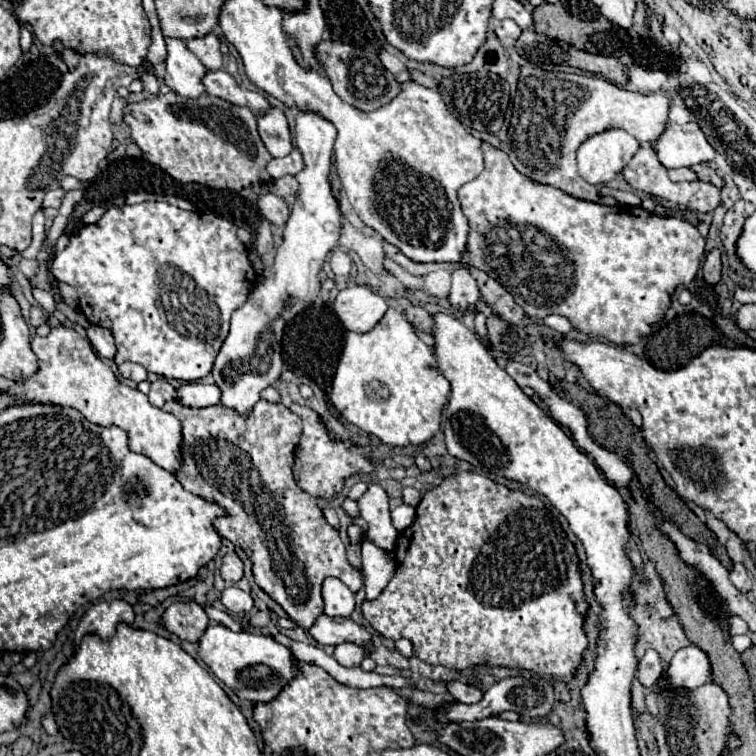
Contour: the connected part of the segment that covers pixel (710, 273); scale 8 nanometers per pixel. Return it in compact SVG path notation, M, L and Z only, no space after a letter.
M710 250L706 254L706 262L704 262L702 270L704 270L704 280L710 286L716 286L720 276L722 276L722 252L720 250Z

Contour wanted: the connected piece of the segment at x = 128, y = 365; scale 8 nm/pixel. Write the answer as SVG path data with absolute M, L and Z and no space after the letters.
M124 362L118 366L118 372L126 378L126 380L132 380L132 382L142 382L146 380L146 370L140 366L140 364L134 364L134 362Z

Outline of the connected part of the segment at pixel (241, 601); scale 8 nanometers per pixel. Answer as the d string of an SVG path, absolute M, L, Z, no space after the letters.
M226 588L222 592L220 600L228 608L228 612L232 612L232 614L246 614L254 606L252 598L246 592L242 592L240 588Z

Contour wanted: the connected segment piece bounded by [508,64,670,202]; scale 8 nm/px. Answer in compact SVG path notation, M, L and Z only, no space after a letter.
M522 66L520 80L518 80L518 92L514 98L514 108L512 108L512 122L510 122L510 160L518 172L528 176L530 180L542 182L556 186L570 196L582 198L582 200L600 200L600 186L588 184L576 170L576 148L590 136L610 130L610 128L624 128L630 132L638 142L648 142L654 144L662 132L668 126L668 98L664 94L640 94L640 92L630 92L624 88L618 88L610 84L604 78L598 76L586 76L586 74L564 74L564 72L546 72L542 68L532 68Z

